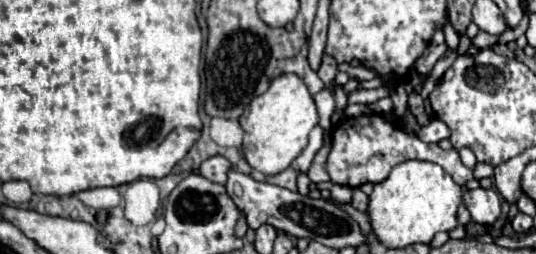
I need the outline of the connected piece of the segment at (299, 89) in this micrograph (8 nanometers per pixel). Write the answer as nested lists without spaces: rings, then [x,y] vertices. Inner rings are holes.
[[[284,73],[272,79],[266,93],[254,97],[240,117],[240,125],[244,129],[244,159],[254,171],[262,175],[282,173],[304,151],[308,145],[308,135],[318,125],[318,121],[320,117],[314,99],[296,73]]]

